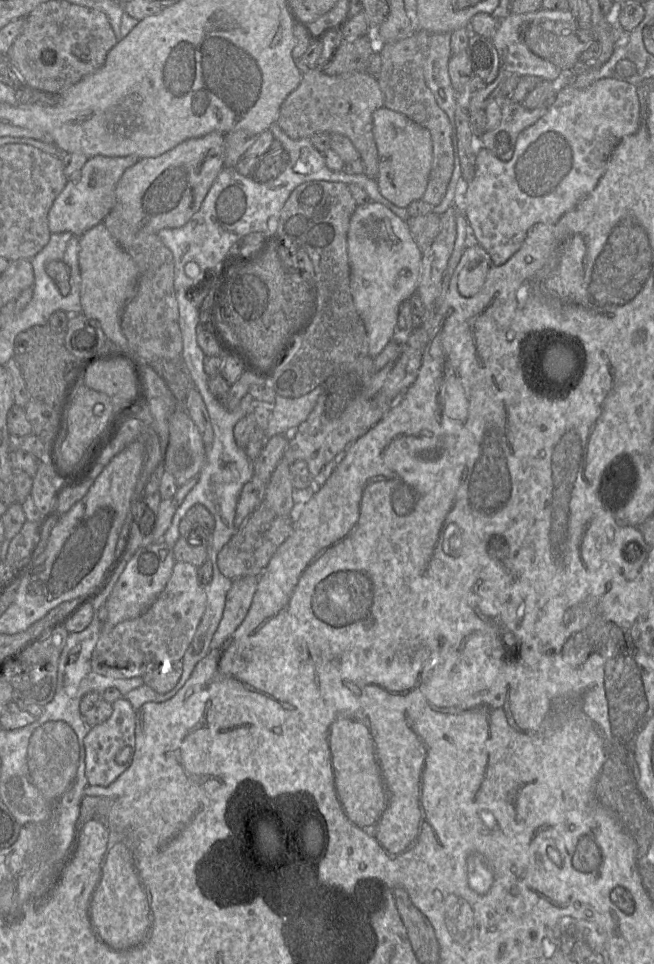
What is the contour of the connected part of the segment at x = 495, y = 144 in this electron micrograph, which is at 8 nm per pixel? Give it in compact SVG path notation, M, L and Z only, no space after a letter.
M502 98L500 104L501 120L494 129L483 133L479 146L487 148L500 160L508 161L514 154L520 133L538 121L549 105L527 109L511 98Z

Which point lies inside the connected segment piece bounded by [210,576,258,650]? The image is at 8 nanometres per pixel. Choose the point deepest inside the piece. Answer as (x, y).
(238, 600)

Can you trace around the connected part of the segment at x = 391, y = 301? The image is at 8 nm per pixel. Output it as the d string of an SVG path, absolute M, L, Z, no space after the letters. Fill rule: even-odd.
M370 201L357 205L351 216L347 234L347 253L354 305L366 327L369 338L369 356L374 359L393 338L400 305L417 293L422 252L413 239L406 221L400 219L383 204Z

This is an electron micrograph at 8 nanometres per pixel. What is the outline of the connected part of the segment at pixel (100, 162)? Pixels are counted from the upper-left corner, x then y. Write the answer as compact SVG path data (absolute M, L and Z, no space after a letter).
M136 156L88 158L79 171L78 180L68 180L64 189L55 198L48 212L48 227L51 233L71 232L80 237L104 218L116 204L116 186L126 169L140 158Z

